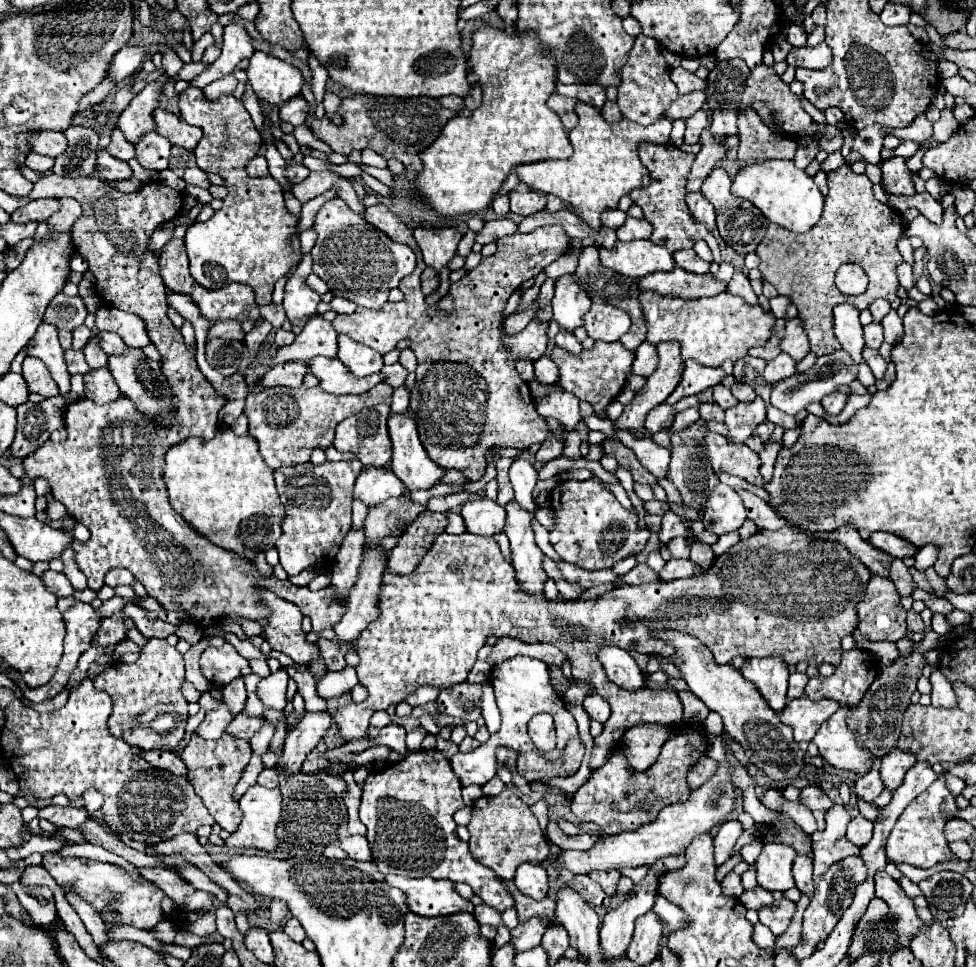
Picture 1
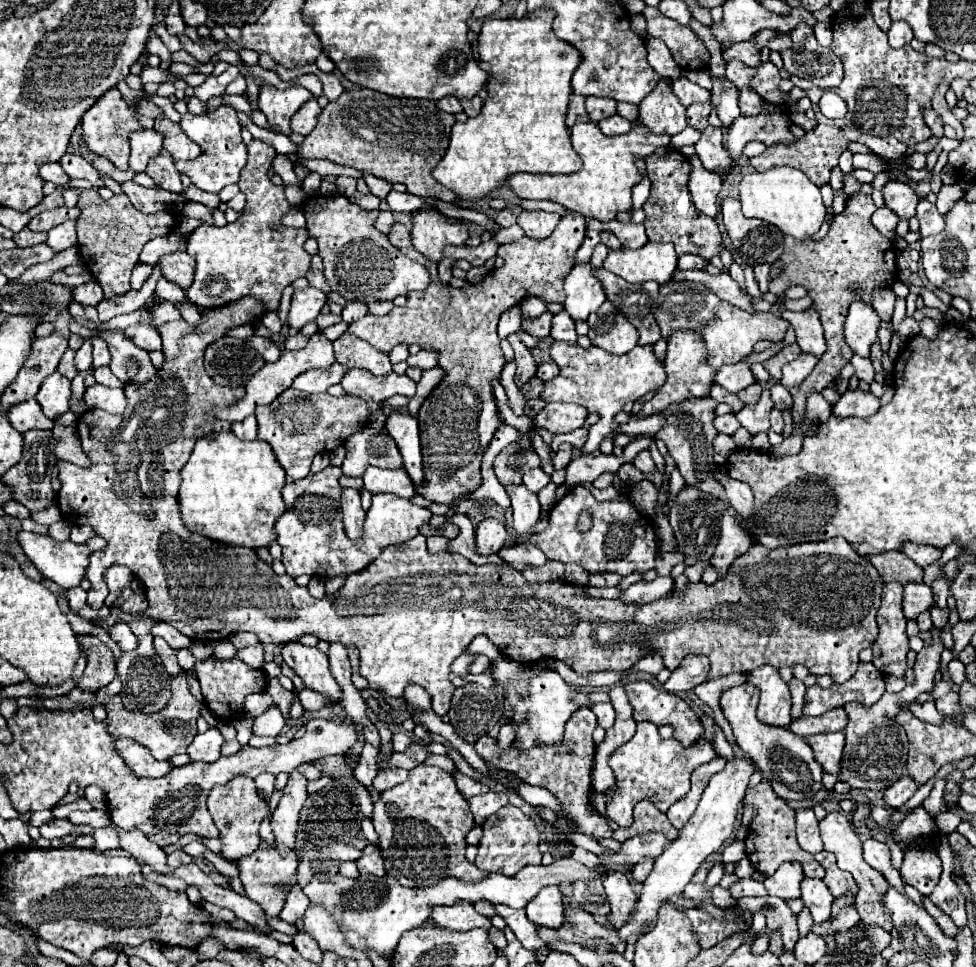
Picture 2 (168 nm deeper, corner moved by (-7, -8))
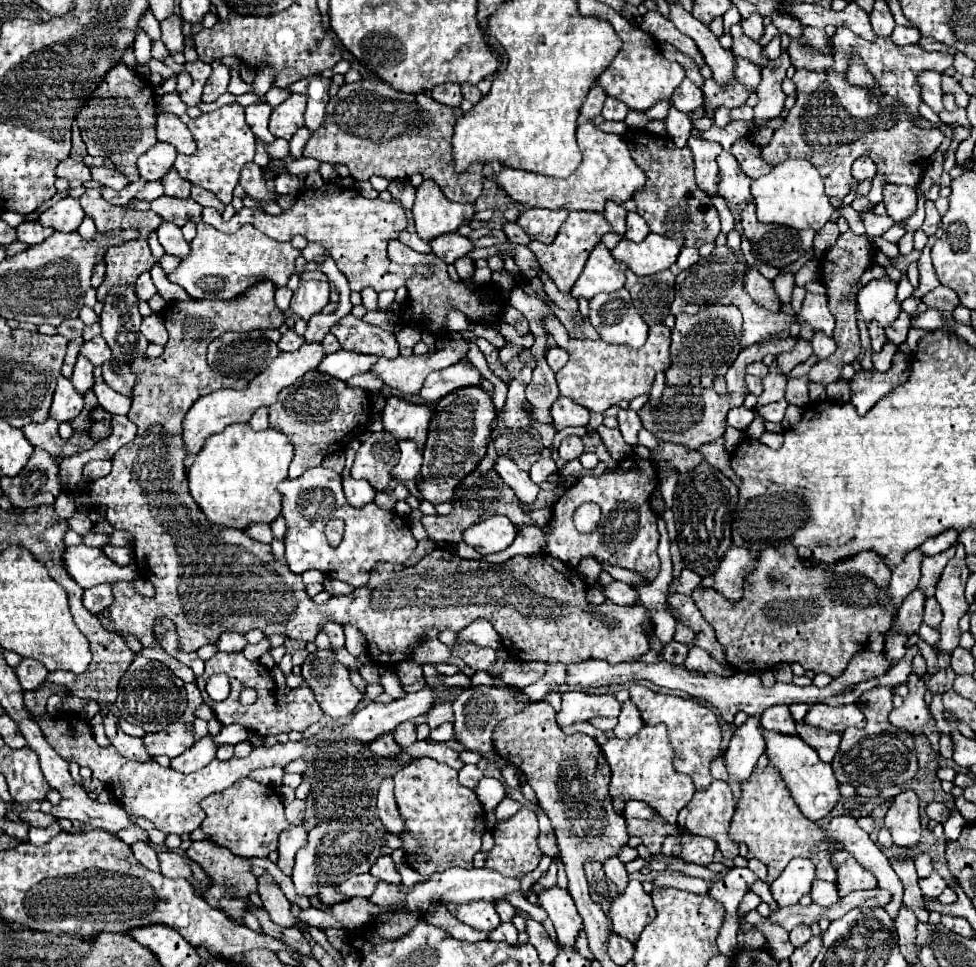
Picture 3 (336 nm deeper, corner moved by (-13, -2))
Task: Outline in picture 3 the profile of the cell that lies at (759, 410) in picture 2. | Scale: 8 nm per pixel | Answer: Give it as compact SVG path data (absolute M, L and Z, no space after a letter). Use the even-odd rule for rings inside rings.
M772 370L764 380L764 392L760 394L758 398L758 404L770 404L770 402L778 402L780 398L784 398L784 392L786 392L786 376L782 372L776 372Z

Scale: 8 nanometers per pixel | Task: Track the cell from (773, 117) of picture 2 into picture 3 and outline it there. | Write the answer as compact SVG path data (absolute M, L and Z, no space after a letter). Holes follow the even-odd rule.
M784 50L780 58L774 60L774 66L762 68L762 82L756 88L756 94L760 98L758 106L754 108L754 124L760 126L766 118L778 118L784 110L786 94L782 92L782 80L786 78L786 70L790 68L790 56Z

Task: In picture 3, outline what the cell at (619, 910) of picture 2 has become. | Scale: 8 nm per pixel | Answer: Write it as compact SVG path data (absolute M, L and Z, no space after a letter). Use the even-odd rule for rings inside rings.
M634 880L628 884L626 892L618 896L610 906L612 930L632 944L636 944L644 926L650 924L654 918L656 910L652 904L652 896L646 894L642 890L642 884Z

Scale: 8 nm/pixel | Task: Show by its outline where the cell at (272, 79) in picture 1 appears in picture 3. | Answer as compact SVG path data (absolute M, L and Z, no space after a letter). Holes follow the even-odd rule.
M292 94L286 102L274 108L270 116L270 132L276 138L290 140L298 128L304 126L304 110L306 110L306 96Z

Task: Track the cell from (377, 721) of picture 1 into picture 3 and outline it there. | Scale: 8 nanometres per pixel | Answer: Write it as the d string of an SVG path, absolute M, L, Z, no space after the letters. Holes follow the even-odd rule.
M384 778L378 792L378 814L390 834L400 836L404 832L404 818L398 812L398 804L392 794L392 778Z

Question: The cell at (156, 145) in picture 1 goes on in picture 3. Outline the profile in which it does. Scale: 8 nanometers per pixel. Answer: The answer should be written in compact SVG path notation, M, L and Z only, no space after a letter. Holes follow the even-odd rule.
M170 170L164 178L162 178L162 184L164 184L164 192L166 196L172 196L172 198L190 198L190 182L182 180L178 176L176 170Z

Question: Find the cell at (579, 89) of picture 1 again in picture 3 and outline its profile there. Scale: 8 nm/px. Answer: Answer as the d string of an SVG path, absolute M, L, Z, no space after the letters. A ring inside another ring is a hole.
M608 96L606 98L606 104L604 104L604 110L602 110L602 116L606 118L606 120L624 120L626 118L626 114L628 114L628 106L626 104L622 104L620 100L616 100L616 98L612 98L612 96Z

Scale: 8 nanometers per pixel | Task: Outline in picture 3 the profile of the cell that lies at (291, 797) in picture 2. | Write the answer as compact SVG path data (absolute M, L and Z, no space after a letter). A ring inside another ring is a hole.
M290 826L290 830L280 834L280 846L278 846L278 868L286 874L292 876L292 868L294 868L294 856L296 852L306 846L306 830L300 826Z

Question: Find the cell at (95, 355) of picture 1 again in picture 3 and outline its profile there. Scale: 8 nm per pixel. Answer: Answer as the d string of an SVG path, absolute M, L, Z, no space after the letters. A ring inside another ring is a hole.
M104 362L102 364L102 376L104 376L104 382L114 388L116 392L124 394L124 396L132 396L132 390L136 386L136 376L130 372L130 368L124 364L120 366L120 370L114 368L114 362Z

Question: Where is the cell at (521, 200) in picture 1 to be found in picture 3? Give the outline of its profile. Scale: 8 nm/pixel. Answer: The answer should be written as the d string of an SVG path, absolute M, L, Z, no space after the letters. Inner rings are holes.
M528 208L520 218L518 218L518 224L538 242L544 242L544 244L550 244L564 218L568 216L566 210L546 210L546 208Z

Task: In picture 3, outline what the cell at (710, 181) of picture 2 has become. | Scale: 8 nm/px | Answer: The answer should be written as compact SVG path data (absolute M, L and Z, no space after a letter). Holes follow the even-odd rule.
M692 132L688 138L688 148L694 152L698 186L708 194L716 194L716 176L718 176L716 156L722 152L722 146L716 142L708 142L700 138L696 132Z

